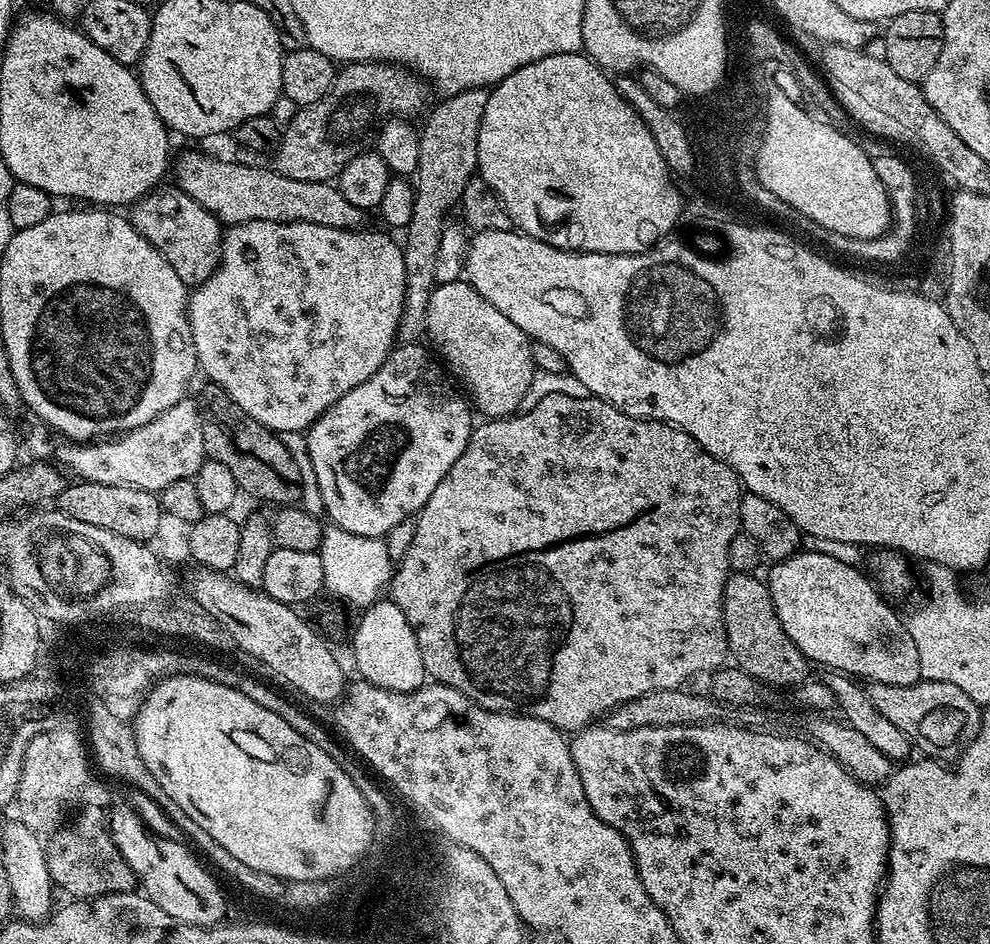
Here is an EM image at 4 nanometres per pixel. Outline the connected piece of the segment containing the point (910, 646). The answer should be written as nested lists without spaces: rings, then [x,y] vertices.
[[[803,550],[775,561],[771,567],[766,583],[778,622],[782,622],[782,630],[790,634],[790,642],[794,642],[813,665],[825,664],[825,669],[874,684],[910,686],[921,681],[918,649],[908,633],[907,623],[888,605],[891,603],[881,595],[875,583],[865,573],[863,576],[859,567]]]

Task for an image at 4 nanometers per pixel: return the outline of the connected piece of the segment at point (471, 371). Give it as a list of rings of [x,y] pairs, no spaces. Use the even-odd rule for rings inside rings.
[[[464,278],[437,283],[430,294],[426,322],[426,336],[429,341],[432,339],[435,355],[450,372],[452,367],[451,375],[457,381],[460,379],[464,383],[463,391],[470,397],[475,411],[479,415],[481,412],[484,418],[513,415],[522,398],[526,398],[526,390],[530,390],[530,382],[537,373],[536,363],[532,360],[533,341],[528,335],[518,330],[502,310],[490,306],[490,302],[486,302],[486,298],[482,298],[482,294],[478,294],[478,290],[474,290]]]

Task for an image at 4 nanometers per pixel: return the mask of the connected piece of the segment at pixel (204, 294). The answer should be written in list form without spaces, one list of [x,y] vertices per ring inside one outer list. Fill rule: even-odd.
[[[246,222],[231,225],[225,231],[224,245],[220,255],[220,265],[216,273],[205,284],[193,287],[188,298],[188,321],[190,334],[194,338],[196,362],[201,373],[208,375],[211,383],[217,384],[254,422],[266,426],[272,432],[300,432],[311,428],[319,416],[329,408],[342,394],[362,386],[386,362],[394,345],[397,343],[396,331],[404,309],[404,287],[406,286],[406,266],[404,250],[384,232],[364,232],[354,228],[335,228],[318,226],[314,222]]]

